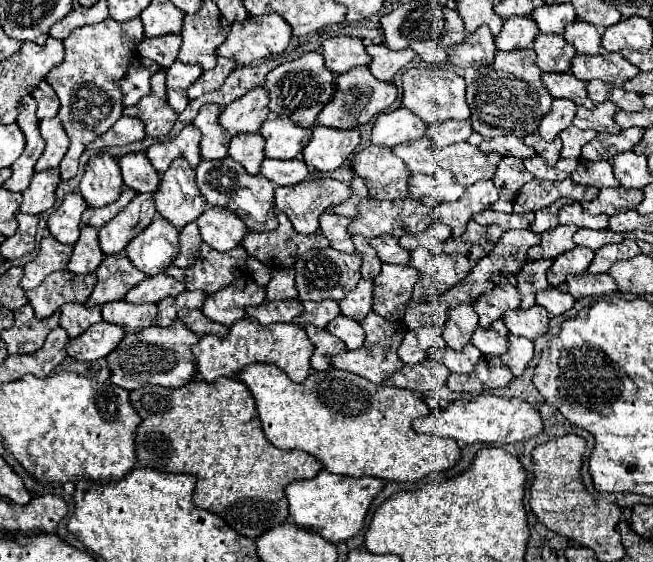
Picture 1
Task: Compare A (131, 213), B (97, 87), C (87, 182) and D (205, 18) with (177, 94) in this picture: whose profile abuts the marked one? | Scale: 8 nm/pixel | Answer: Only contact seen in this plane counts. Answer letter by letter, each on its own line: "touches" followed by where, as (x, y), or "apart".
A: apart
B: apart
C: apart
D: touches (191, 63)

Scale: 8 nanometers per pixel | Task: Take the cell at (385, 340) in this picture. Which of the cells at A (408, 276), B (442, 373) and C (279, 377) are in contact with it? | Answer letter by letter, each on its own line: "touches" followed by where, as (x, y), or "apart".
A: touches (386, 318)
B: touches (394, 371)
C: touches (358, 374)

